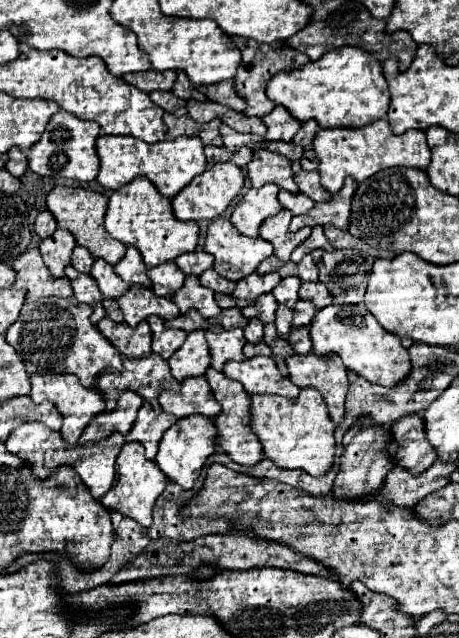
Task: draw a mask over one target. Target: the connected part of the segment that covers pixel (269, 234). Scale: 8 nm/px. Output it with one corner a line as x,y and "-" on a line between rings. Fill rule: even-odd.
282,210
276,216
266,218
266,222
262,222
262,230
260,230
260,238
268,240
274,246
274,256
278,256
282,262
290,260
290,254
296,246
300,246
312,232
312,228
302,228
298,232
290,232
288,224
292,220
290,210

